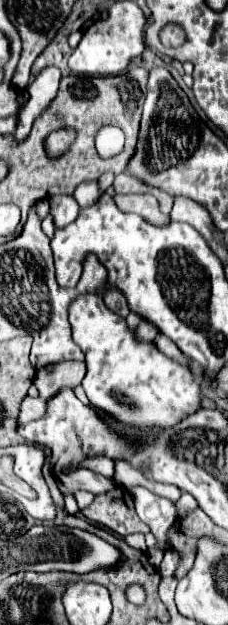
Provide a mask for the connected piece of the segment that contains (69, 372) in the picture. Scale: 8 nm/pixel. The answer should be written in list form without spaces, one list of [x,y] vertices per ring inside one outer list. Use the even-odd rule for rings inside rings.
[[[60,362],[60,364],[54,364],[50,370],[48,368],[38,368],[34,384],[36,384],[40,396],[36,400],[36,408],[26,408],[28,422],[44,416],[48,400],[52,400],[52,396],[56,392],[62,392],[64,388],[74,390],[82,382],[84,374],[86,374],[86,364],[84,362]]]

